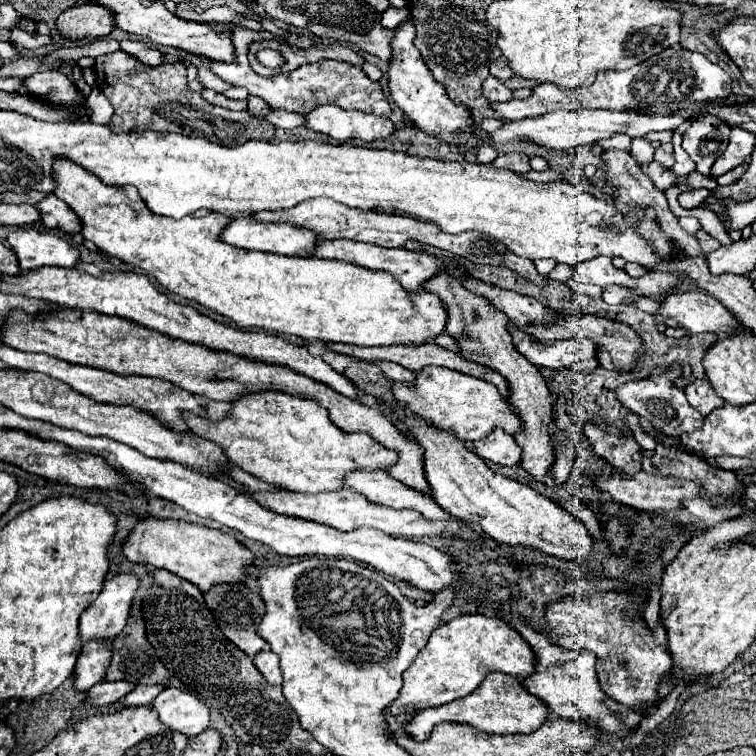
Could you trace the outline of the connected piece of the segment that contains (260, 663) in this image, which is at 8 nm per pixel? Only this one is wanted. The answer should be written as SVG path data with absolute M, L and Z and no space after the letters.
M265 648L261 654L257 654L253 658L253 662L269 684L281 684L283 682L283 674L281 674L281 668L279 668L279 656L273 650Z

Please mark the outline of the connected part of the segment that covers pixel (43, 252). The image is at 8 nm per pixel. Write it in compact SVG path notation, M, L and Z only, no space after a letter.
M21 228L7 236L7 244L15 252L21 272L29 272L41 266L73 268L79 262L79 250L51 232Z

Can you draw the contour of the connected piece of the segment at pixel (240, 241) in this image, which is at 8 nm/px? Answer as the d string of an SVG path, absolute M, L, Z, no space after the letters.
M249 216L235 218L231 220L225 230L219 234L219 238L231 246L243 248L243 250L257 250L257 252L273 252L273 254L285 254L285 256L311 256L315 248L315 234L309 232L307 228L293 226L287 222L281 224L269 224L269 222L257 222Z

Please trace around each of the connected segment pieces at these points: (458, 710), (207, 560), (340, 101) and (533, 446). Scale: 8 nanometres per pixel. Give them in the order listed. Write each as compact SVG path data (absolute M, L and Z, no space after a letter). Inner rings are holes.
M493 672L469 696L465 696L461 700L453 700L453 702L449 702L445 706L419 710L411 718L411 722L407 722L403 726L403 732L409 738L419 742L419 740L427 740L427 736L431 734L435 724L439 724L439 722L457 722L457 724L469 724L475 730L489 732L489 734L529 734L533 730L537 730L543 724L545 718L547 718L545 702L541 702L533 694L525 692L519 678L515 678L511 674L505 674L505 672Z
M153 516L143 518L135 526L127 542L123 544L123 554L131 562L147 564L159 570L169 570L175 576L181 576L191 584L199 586L201 592L207 592L215 584L245 584L245 570L255 560L253 552L229 534L189 522L163 520Z
M236 27L233 30L232 41L236 49L234 62L227 64L219 64L219 62L211 62L211 70L223 78L225 82L229 82L231 86L243 86L249 90L249 94L263 98L271 108L277 110L287 110L287 112L297 112L297 114L309 114L313 112L317 106L321 104L335 104L341 106L345 110L359 110L359 112L369 112L375 116L391 116L391 106L381 90L381 86L377 82L371 82L367 78L367 74L357 68L357 66L349 66L345 62L337 62L337 60L323 60L323 62L315 62L315 64L307 64L297 68L295 72L289 74L277 74L277 76L257 76L247 62L248 46L251 42L259 40L283 40L267 31L251 31L243 27Z
M443 270L429 278L423 284L423 290L435 292L445 300L445 306L449 308L449 324L447 324L447 334L457 340L457 352L471 362L483 364L499 372L507 384L509 384L509 402L513 404L515 412L523 420L523 432L515 436L517 444L521 446L521 462L519 466L529 472L537 482L545 480L545 474L551 470L555 462L555 450L549 438L549 422L551 422L551 394L547 390L545 380L541 378L539 370L529 364L511 344L511 334L507 330L509 318L499 312L485 296L473 294L463 284L453 276L453 272ZM473 312L479 314L477 320L473 320Z

